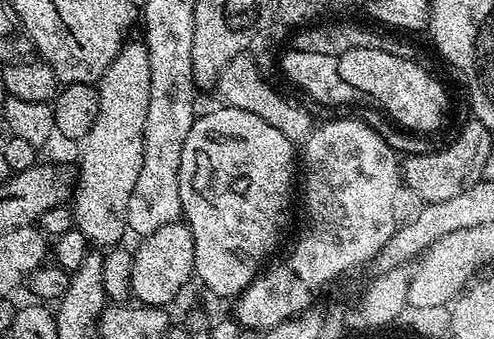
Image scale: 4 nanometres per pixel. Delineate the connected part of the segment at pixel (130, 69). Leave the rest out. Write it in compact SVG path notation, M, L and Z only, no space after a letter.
M126 41L117 58L107 68L106 74L99 83L101 91L101 111L99 120L95 120L95 128L83 140L85 151L81 154L81 187L76 187L77 203L71 209L76 229L82 231L93 246L112 247L127 234L129 225L128 204L131 203L136 181L139 180L140 169L144 166L145 125L148 124L149 97L151 96L151 64L149 49L144 41Z

